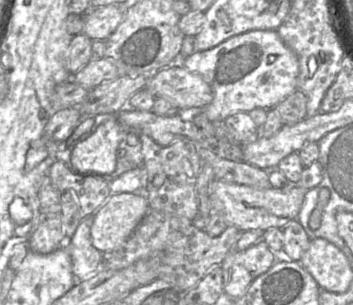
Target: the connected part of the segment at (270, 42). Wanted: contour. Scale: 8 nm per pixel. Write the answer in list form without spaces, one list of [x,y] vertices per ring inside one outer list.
[[[252,30],[230,37],[211,49],[173,60],[169,66],[172,65],[184,66],[189,71],[199,74],[210,85],[213,99],[203,111],[211,122],[225,120],[232,114],[249,112],[254,108],[272,109],[297,90],[299,63],[276,30]]]

